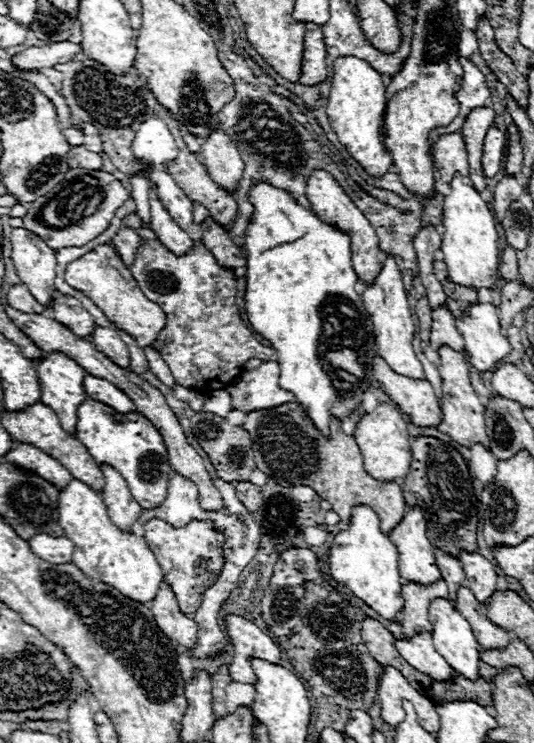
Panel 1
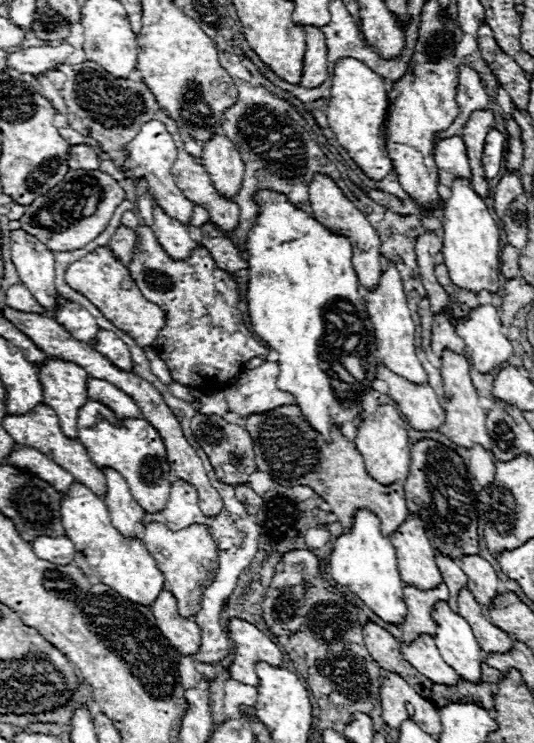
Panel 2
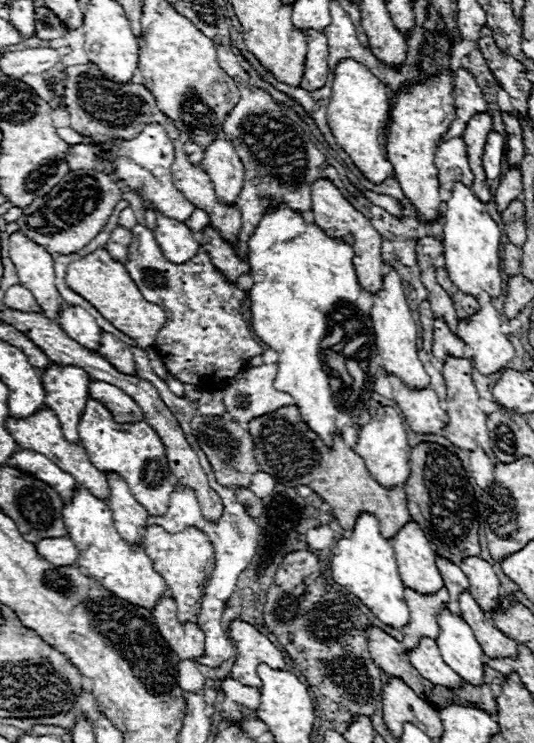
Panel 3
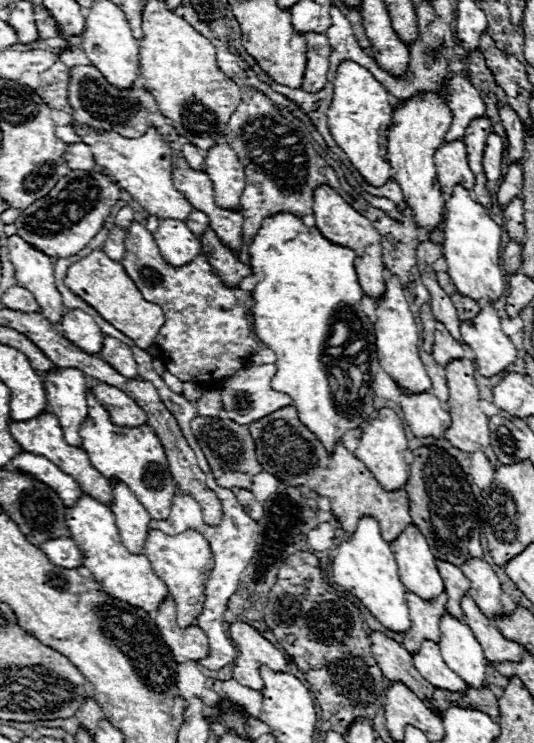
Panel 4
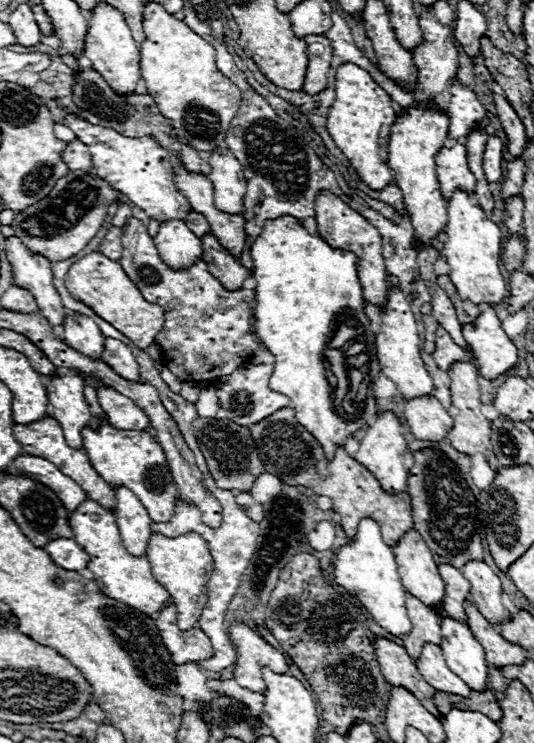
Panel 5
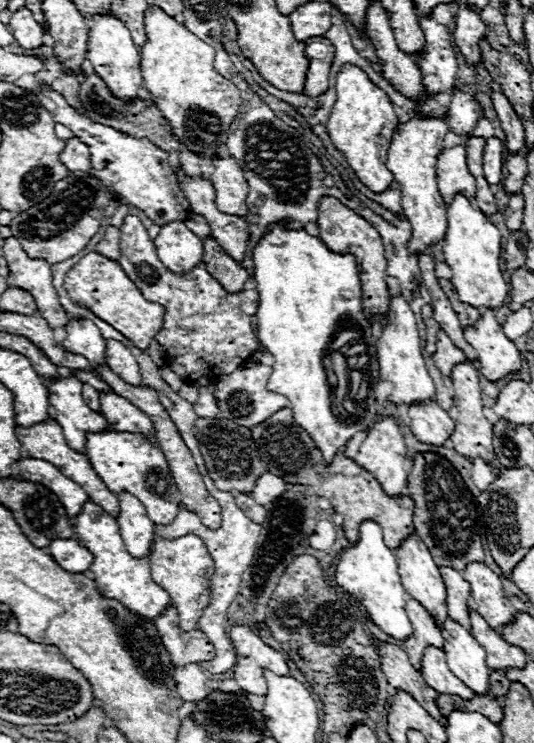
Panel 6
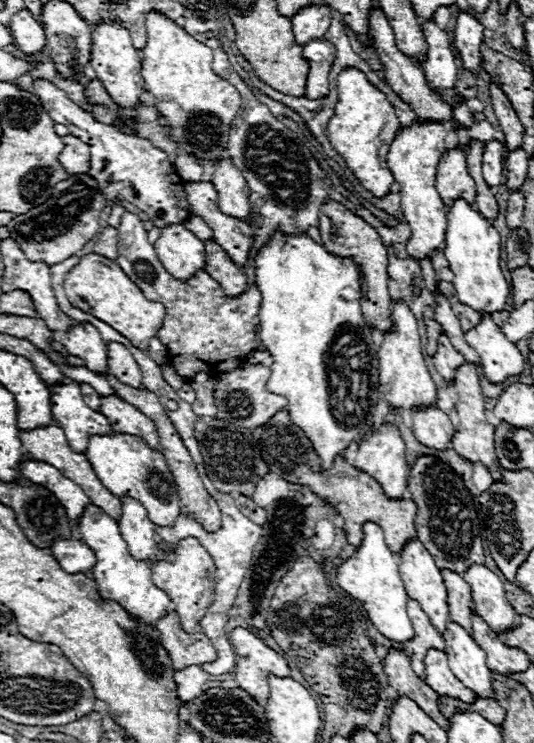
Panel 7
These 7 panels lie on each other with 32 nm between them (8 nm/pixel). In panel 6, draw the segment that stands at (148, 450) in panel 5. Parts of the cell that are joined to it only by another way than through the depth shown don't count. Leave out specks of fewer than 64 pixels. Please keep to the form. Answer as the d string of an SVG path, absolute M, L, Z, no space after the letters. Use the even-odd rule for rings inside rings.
M84 384L82 388L84 388L84 392L82 392L82 394L86 396L86 404L88 404L88 406L90 406L94 412L100 412L100 400L98 400L98 392L96 392L96 390L94 390L90 384ZM102 432L86 434L86 456L102 480L114 494L130 492L136 496L154 524L170 524L180 508L180 494L174 478L168 470L168 462L158 446L152 446L146 438L130 432Z

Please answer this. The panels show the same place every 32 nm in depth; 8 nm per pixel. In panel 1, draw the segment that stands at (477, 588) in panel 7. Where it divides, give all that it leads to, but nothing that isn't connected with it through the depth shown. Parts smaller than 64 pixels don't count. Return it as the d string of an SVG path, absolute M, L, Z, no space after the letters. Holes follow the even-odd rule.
M460 552L460 562L464 564L464 572L466 572L466 586L474 592L476 600L486 604L486 600L496 592L496 570L494 566L480 556L478 552L468 554L468 552Z

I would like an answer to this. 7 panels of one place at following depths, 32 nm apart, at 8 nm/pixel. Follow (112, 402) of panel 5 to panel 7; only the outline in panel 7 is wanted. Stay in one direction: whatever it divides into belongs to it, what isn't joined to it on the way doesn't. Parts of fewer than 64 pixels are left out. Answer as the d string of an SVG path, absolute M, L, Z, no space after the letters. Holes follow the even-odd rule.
M102 396L100 410L110 420L116 432L130 432L132 436L142 436L142 440L146 440L150 448L160 448L160 438L154 422L126 400L114 396Z

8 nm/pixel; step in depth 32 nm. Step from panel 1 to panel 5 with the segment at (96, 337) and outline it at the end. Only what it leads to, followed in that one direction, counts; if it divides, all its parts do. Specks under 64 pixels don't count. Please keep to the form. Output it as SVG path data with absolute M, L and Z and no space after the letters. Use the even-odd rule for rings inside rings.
M106 338L102 360L106 360L106 364L110 364L110 368L114 368L114 372L118 372L118 376L122 376L124 380L140 380L138 362L132 356L130 348L120 340Z

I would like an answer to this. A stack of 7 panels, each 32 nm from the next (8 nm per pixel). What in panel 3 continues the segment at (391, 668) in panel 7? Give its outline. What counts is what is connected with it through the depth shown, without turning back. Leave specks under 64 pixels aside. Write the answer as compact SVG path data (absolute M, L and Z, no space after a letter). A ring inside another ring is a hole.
M368 628L366 636L368 636L370 654L374 656L374 662L386 672L386 676L388 678L398 676L400 680L410 684L410 688L414 688L414 692L418 692L422 700L430 700L434 684L422 678L418 670L410 664L404 646L396 642L392 636L388 636L386 632L382 632L380 628Z

